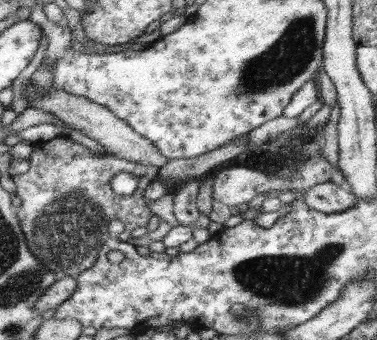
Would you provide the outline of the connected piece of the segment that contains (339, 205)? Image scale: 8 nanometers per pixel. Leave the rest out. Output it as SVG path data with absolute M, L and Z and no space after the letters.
M334 182L318 183L303 194L305 205L320 213L340 213L357 204L357 197L345 186Z

